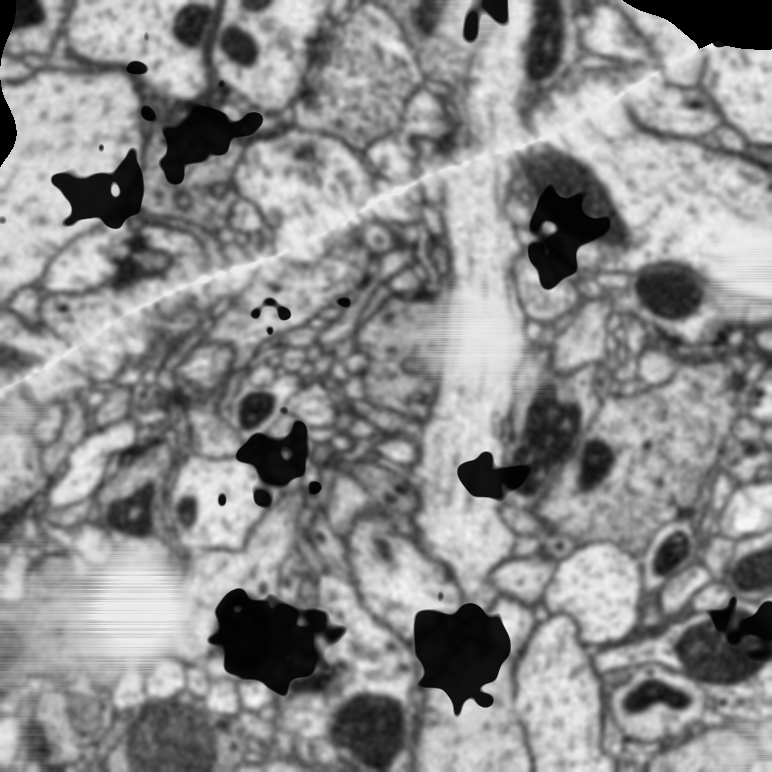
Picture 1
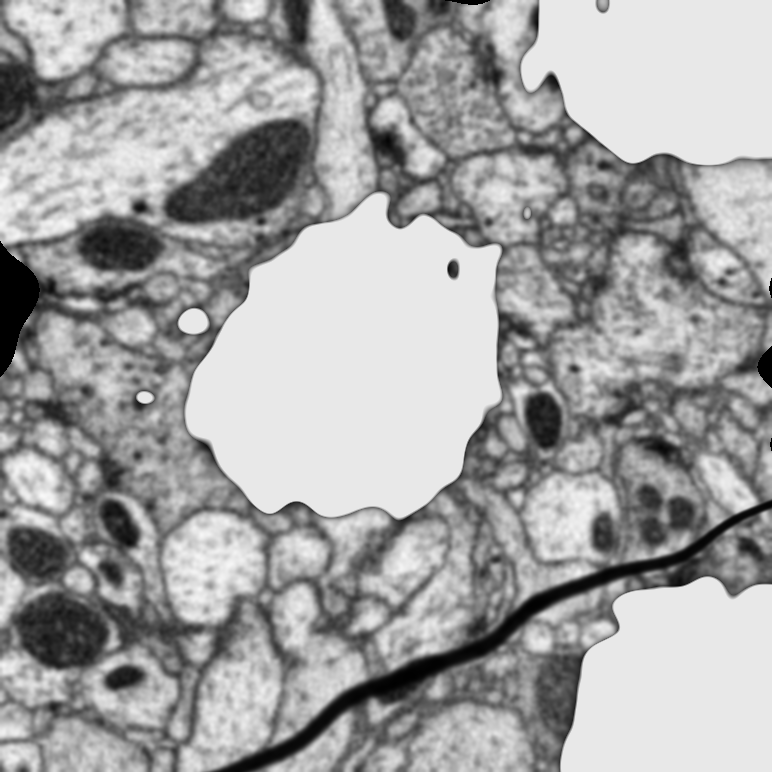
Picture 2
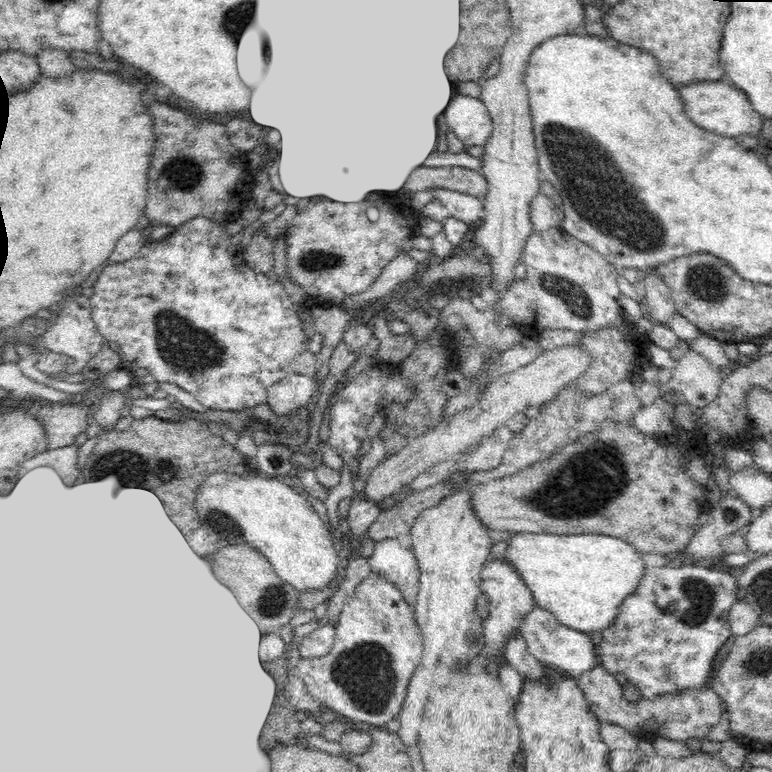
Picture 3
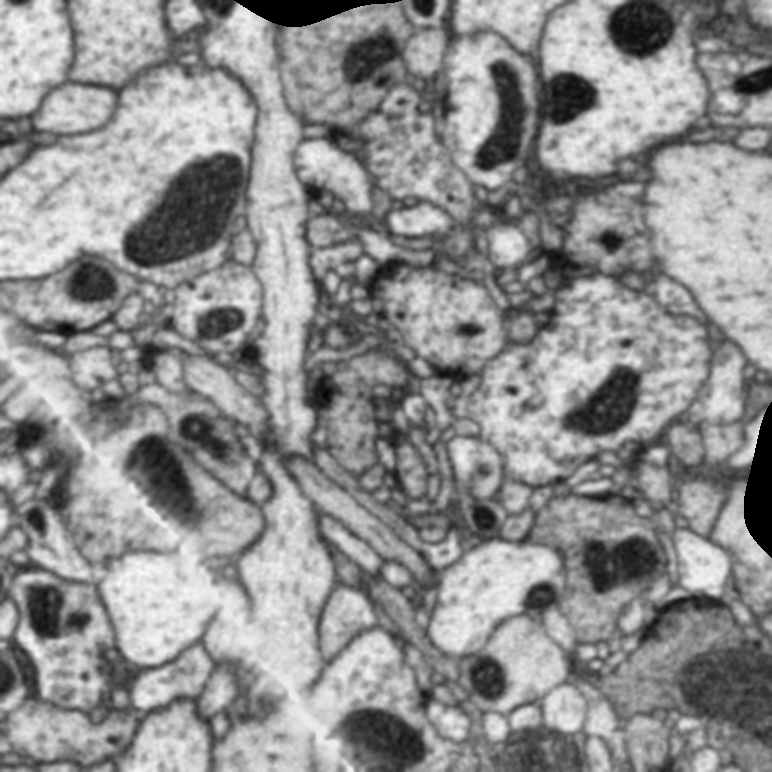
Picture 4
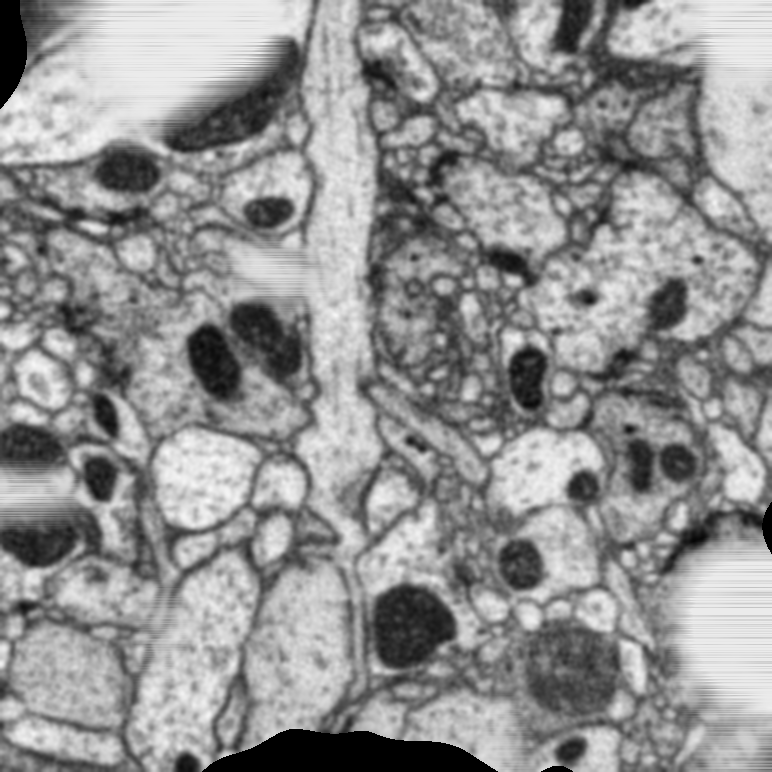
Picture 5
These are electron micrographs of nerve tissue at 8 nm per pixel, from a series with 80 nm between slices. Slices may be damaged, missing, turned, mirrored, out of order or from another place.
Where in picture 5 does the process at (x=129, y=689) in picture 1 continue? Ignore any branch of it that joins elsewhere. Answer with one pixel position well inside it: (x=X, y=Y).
(x=633, y=662)

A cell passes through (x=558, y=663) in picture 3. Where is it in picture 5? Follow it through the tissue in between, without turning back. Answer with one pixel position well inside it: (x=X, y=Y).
(x=189, y=550)

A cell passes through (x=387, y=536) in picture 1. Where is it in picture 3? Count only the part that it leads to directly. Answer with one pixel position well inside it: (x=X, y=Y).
(x=389, y=560)

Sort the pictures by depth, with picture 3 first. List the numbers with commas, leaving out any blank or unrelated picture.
3, 4, 5, 2, 1

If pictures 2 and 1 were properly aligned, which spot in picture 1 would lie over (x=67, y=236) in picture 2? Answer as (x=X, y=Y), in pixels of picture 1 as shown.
(x=712, y=285)

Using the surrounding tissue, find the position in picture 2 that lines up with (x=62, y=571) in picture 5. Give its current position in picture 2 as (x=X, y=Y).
(x=86, y=670)

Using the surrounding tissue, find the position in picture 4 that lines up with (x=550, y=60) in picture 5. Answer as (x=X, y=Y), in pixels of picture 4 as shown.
(x=490, y=167)

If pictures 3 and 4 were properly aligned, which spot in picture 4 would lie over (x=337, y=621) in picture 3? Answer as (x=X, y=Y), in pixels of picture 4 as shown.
(x=420, y=694)

